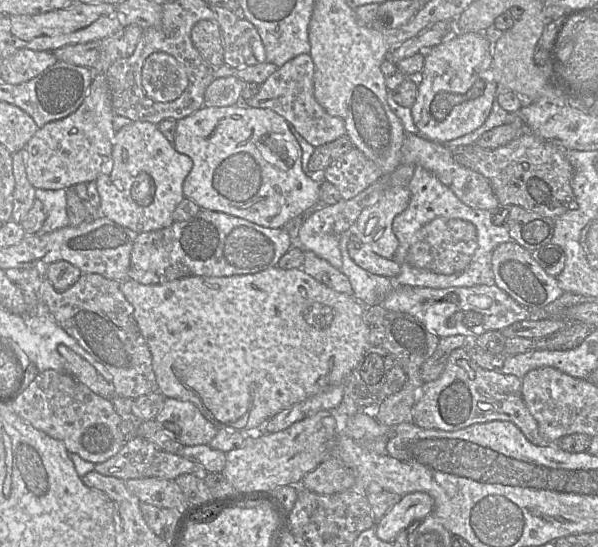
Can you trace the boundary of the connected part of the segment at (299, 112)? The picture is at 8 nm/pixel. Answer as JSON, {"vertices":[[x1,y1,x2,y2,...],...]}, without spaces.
{"vertices":[[300,54,278,67,262,84,258,93,251,99,237,105,271,109,282,116,313,147,332,142,346,135,344,121,340,117,329,115,314,97,314,64,309,54]]}

